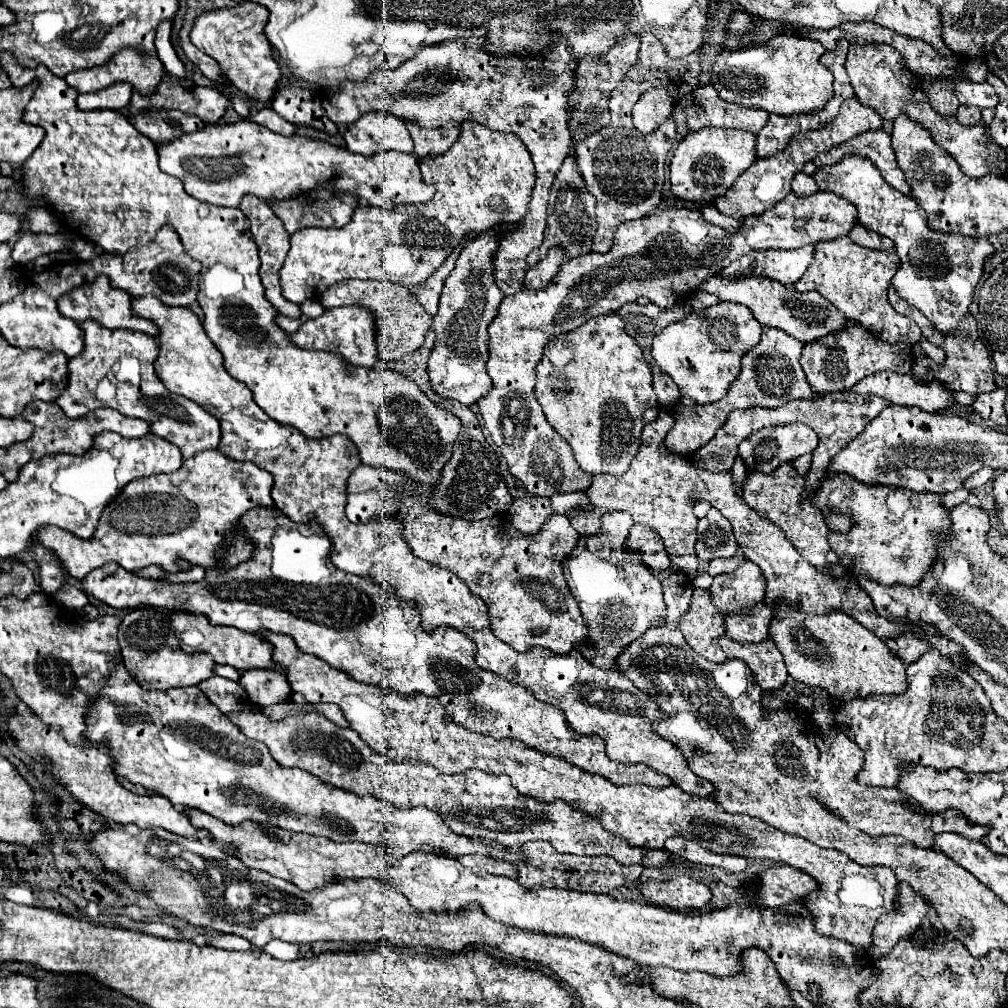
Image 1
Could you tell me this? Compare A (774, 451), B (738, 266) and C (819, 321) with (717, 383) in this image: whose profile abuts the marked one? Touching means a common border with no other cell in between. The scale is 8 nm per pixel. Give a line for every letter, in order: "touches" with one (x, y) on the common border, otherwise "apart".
A: apart
B: apart
C: touches (748, 308)

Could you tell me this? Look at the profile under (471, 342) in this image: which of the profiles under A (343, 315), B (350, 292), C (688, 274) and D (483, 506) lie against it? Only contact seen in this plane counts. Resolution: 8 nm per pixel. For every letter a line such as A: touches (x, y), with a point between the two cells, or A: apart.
A: apart
B: touches (432, 323)
C: touches (488, 352)
D: touches (461, 403)

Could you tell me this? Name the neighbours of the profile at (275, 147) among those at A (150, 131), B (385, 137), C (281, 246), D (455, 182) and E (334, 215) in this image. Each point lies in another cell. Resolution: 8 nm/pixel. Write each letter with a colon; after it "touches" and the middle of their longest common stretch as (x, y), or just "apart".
A: touches (181, 136)
B: touches (378, 151)
C: touches (254, 196)
D: touches (407, 205)
E: touches (319, 190)

